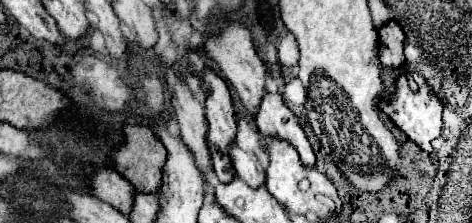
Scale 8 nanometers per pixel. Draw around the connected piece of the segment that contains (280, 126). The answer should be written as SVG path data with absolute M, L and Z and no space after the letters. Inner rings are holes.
M264 90L262 102L260 102L258 114L256 114L256 126L266 136L278 134L280 138L292 142L296 146L302 162L306 166L314 164L316 158L314 158L312 148L310 148L310 142L308 142L304 130L298 126L294 112L284 104L282 94Z

